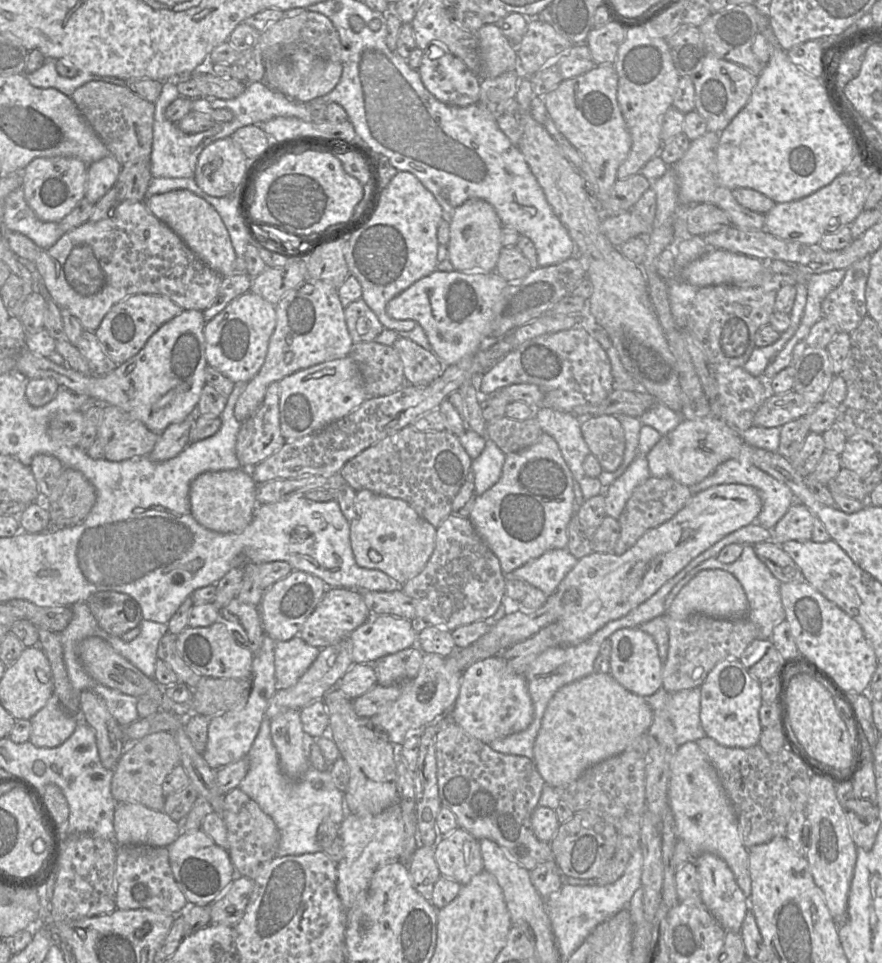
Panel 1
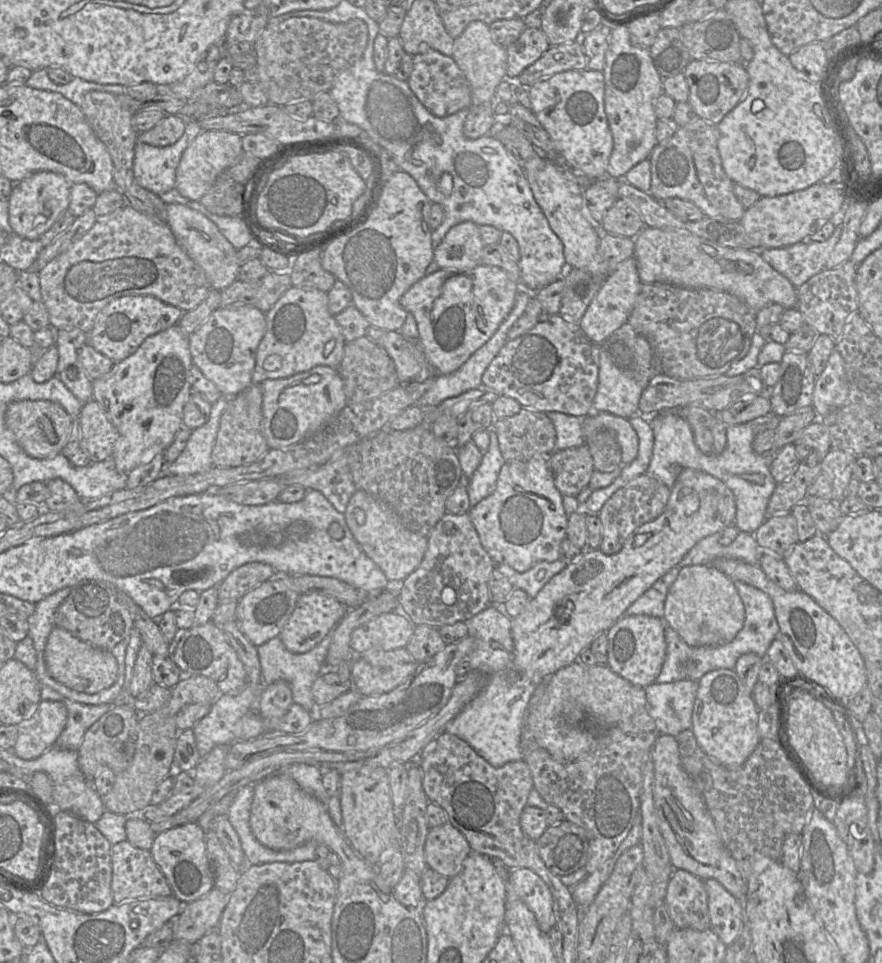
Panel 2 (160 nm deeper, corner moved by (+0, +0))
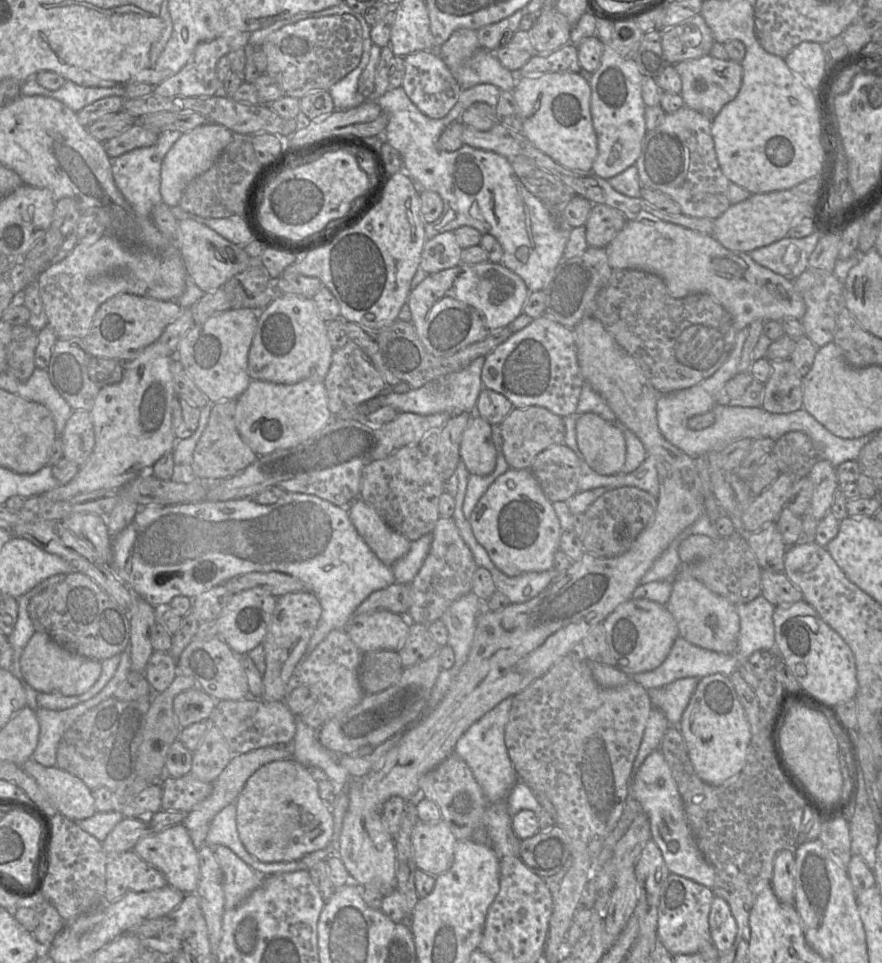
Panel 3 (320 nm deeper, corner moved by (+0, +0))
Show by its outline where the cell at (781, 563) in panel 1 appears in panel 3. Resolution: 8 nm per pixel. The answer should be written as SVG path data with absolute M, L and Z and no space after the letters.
M762 570L761 595L775 607L790 605L803 600L802 592L784 572Z

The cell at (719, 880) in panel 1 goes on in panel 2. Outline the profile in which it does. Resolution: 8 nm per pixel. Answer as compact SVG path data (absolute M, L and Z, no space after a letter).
M717 880L704 881L710 929L726 945L731 945L743 925L743 906Z

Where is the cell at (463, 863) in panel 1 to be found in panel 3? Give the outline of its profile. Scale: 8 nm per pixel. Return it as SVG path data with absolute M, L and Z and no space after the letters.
M443 820L435 823L424 823L419 821L412 831L411 841L415 864L418 870L422 870L436 877L451 867L454 861L457 838Z

